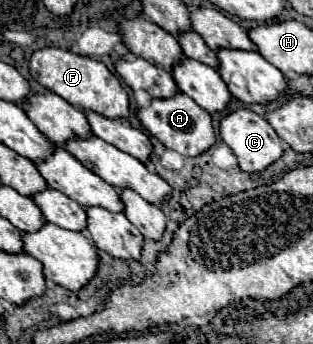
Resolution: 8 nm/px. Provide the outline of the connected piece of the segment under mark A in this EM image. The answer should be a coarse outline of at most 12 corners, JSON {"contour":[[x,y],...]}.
{"contour":[[183,92],[139,120],[183,156],[215,144],[211,114]]}

